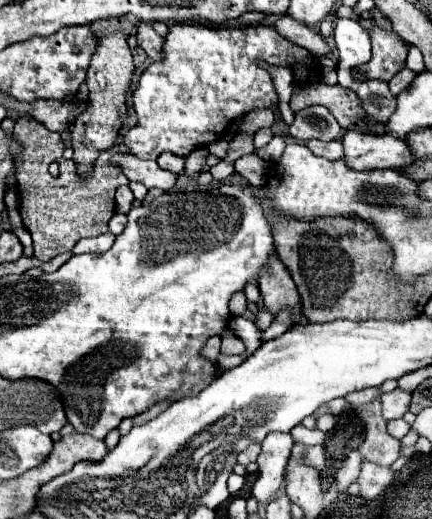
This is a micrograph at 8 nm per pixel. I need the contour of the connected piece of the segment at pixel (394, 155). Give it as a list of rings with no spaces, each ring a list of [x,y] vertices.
[[[348,129],[344,139],[344,161],[352,169],[400,169],[408,167],[414,161],[414,153],[410,151],[410,145],[406,141],[398,141],[398,137],[374,137],[366,133],[358,133],[356,129]]]

